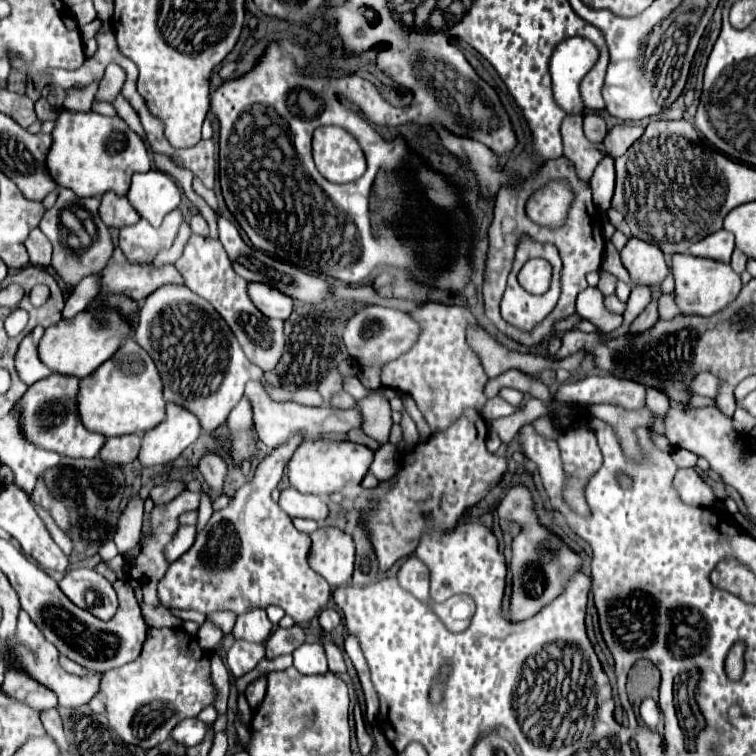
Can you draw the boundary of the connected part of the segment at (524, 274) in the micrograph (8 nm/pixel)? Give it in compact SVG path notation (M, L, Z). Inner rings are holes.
M542 258L528 260L518 274L520 286L530 294L544 294L546 290L550 290L550 280L552 280L552 266Z

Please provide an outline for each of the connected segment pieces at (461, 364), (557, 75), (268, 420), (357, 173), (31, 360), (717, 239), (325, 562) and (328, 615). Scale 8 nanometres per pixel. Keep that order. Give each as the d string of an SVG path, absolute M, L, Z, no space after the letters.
M424 302L418 310L412 310L410 316L420 324L420 336L406 354L382 366L382 384L400 392L410 392L432 432L450 426L464 408L482 412L482 406L486 404L482 388L488 378L482 370L480 356L470 346L464 346L464 314L458 314L456 318L440 316L440 320L434 320L432 302Z
M573 37L570 42L560 42L550 58L550 76L552 76L552 90L554 90L554 98L558 102L560 108L564 108L568 114L582 114L584 112L584 104L582 104L582 96L580 96L580 82L582 78L589 72L598 59L599 53L592 42L588 42L586 38Z
M248 382L246 384L246 396L252 402L254 408L254 426L258 432L258 438L262 444L266 444L268 448L278 448L284 446L292 436L300 436L304 442L306 440L320 440L326 434L334 434L334 432L350 432L352 428L360 428L360 414L356 408L350 410L336 410L330 406L322 406L322 408L308 408L308 406L300 406L294 402L274 402L264 386L260 382Z
M320 126L312 140L318 172L330 182L352 182L366 172L366 158L358 140L340 126Z
M36 326L20 344L18 352L16 352L16 370L20 380L26 386L32 386L34 382L48 378L52 374L52 370L48 366L44 366L44 362L38 356L38 342L44 334L42 326Z
M718 230L714 234L702 238L700 242L692 244L688 254L712 258L712 260L720 260L720 262L730 262L732 250L734 250L734 234L728 230Z
M318 528L310 534L312 550L308 564L318 572L332 588L346 586L352 580L356 548L350 534L338 528Z
M334 608L322 610L320 616L318 616L318 620L320 620L320 626L322 626L326 632L332 632L332 630L334 630L336 626L340 626L340 622L342 622L340 614L338 614Z

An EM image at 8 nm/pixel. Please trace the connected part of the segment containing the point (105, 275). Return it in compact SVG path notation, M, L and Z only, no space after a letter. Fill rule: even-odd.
M120 248L114 250L114 254L110 256L108 264L102 270L100 276L100 292L102 294L126 294L128 298L142 302L148 294L152 294L156 288L160 288L164 282L182 282L180 272L176 270L174 264L164 264L164 266L152 266L152 264L130 264L126 260L126 256L122 254Z

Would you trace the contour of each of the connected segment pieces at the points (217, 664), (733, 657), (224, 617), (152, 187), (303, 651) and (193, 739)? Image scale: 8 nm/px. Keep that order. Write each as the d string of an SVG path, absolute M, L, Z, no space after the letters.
M212 654L212 682L216 686L216 702L214 708L218 710L218 716L226 714L226 702L230 694L230 674L220 658L220 654Z
M736 642L726 658L726 674L730 680L740 680L744 674L744 644Z
M216 612L216 614L210 614L208 620L218 626L224 634L228 634L236 622L236 614L228 614L228 612Z
M150 170L132 176L128 200L142 218L146 218L154 228L158 228L164 216L178 208L182 192L170 174L160 170Z
M302 644L294 650L294 668L302 674L326 674L328 664L322 644Z
M186 718L176 726L176 730L172 730L170 736L176 738L178 742L184 742L186 746L196 746L206 738L206 734L208 724L204 724L200 718Z

